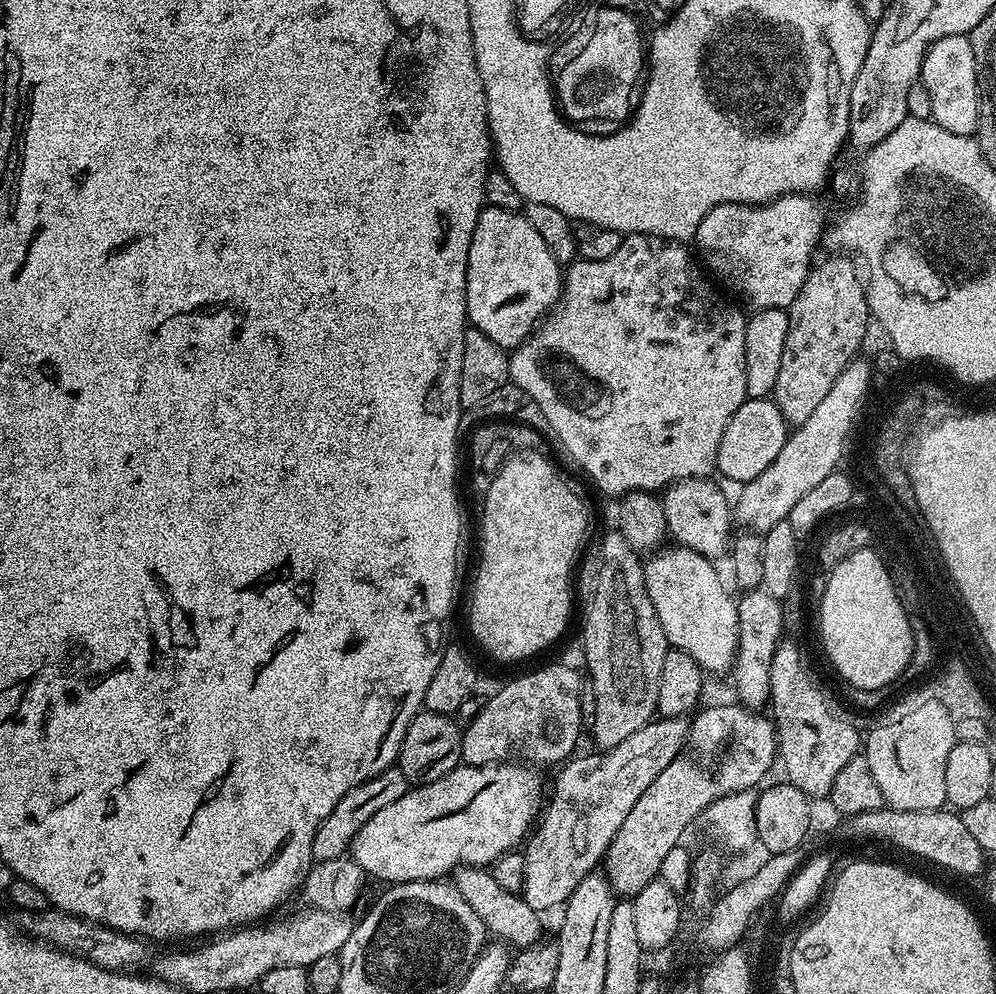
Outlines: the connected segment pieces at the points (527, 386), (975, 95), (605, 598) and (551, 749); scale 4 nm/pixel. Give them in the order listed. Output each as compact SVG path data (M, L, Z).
M634 232L621 239L618 250L614 250L610 258L573 260L563 273L562 291L555 308L544 317L532 335L514 349L508 361L511 383L517 384L531 403L532 400L536 403L537 410L544 415L545 422L552 427L561 446L572 455L573 462L596 483L597 490L614 498L624 497L632 491L656 494L681 480L711 477L718 458L718 442L722 442L722 434L730 418L734 418L738 406L742 406L749 399L746 390L745 313L742 314L734 305L727 304L708 285L709 277L702 271L699 263L696 265L692 261L691 254L684 248L687 247L675 240Z
M967 35L947 36L928 45L928 52L920 63L919 83L926 86L926 94L930 94L930 110L932 119L938 126L950 130L950 134L972 136L980 121L980 81L976 78L976 59L972 49L972 41Z
M611 530L600 544L600 577L596 580L596 593L584 612L584 660L588 663L590 683L597 700L597 717L590 736L596 739L595 747L607 750L626 742L634 730L642 730L657 715L658 678L662 678L662 658L666 658L670 645L662 622L650 602L644 581L641 553L632 549L620 531Z
M564 664L536 668L502 685L492 697L485 699L481 712L463 729L461 761L474 768L505 762L563 765L577 751L576 743L582 735L579 716L581 685L579 674Z

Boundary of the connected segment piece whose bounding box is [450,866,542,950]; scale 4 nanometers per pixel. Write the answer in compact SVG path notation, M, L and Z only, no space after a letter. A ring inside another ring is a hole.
M461 866L451 873L450 883L456 887L458 894L462 894L462 898L466 898L466 902L474 909L474 914L478 914L478 918L482 918L489 933L493 937L499 938L505 945L519 950L533 947L541 939L541 937L539 938L541 913L535 912L524 901L523 895L510 890L502 890L502 886L498 886L498 882L494 882L492 873L487 867Z

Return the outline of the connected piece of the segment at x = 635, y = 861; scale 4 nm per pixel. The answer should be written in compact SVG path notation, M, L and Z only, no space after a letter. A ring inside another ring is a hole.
M739 703L716 704L713 708L701 707L691 717L688 726L688 740L683 750L646 786L642 798L634 802L634 810L626 814L622 830L612 839L608 855L602 861L603 871L612 884L612 891L617 897L631 898L638 895L642 886L650 886L652 880L660 875L660 867L666 854L681 843L680 835L695 822L698 816L703 817L715 800L729 796L731 792L746 792L755 789L756 783L767 774L778 760L778 741L775 723L759 711L741 706Z

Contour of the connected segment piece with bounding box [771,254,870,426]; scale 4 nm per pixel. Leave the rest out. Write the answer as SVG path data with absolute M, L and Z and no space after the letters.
M832 254L829 260L821 264L819 261L809 272L798 298L786 309L788 329L782 346L782 367L778 369L778 382L774 382L771 399L776 401L790 426L806 422L818 410L818 402L826 398L838 374L842 374L851 360L857 359L856 351L868 332L866 284L857 265L848 260L851 259L847 255Z

